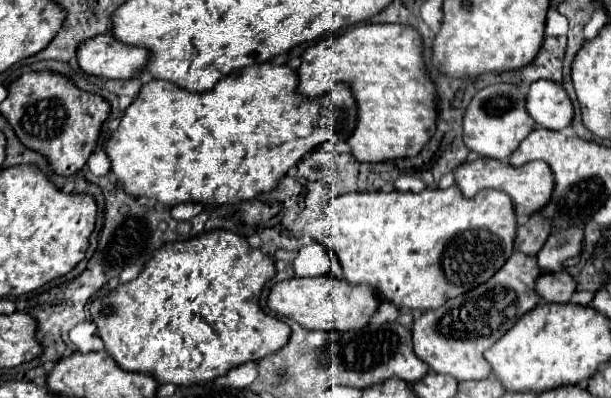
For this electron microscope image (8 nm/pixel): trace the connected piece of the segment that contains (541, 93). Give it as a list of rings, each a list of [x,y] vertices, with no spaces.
[[[546,79],[530,85],[526,97],[526,109],[538,127],[554,131],[562,131],[564,127],[568,127],[574,117],[572,101],[564,91],[562,83]]]

